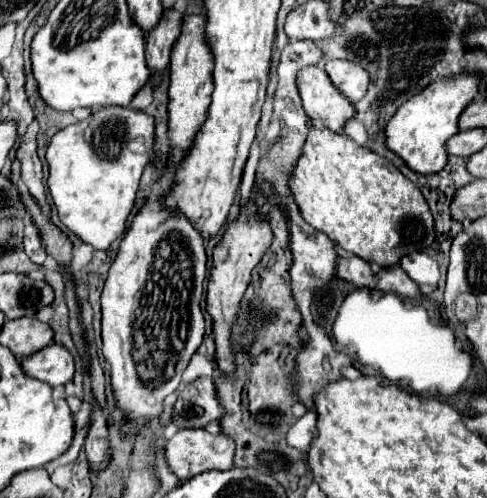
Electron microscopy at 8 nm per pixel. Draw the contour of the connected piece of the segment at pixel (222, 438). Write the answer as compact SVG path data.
M185 428L179 430L165 446L165 458L169 468L181 478L189 480L205 470L229 470L233 468L233 456L235 456L235 444L225 434L209 434L207 430L197 428Z

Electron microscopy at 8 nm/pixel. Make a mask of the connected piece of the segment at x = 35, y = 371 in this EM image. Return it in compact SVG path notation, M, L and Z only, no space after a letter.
M51 342L45 350L39 350L31 354L29 358L25 358L23 370L31 378L47 382L49 386L57 388L57 386L67 384L73 378L75 360L65 346Z

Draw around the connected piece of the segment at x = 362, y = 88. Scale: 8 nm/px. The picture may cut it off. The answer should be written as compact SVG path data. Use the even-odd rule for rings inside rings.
M329 60L325 64L325 72L331 76L333 84L351 100L357 102L365 96L369 86L369 72L361 68L355 60Z

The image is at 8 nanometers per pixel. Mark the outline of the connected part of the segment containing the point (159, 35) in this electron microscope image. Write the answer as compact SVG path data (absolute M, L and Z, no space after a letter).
M165 8L157 26L147 34L145 52L147 52L149 68L153 70L151 84L157 84L161 80L159 70L165 70L169 66L169 54L181 34L181 22L183 22L181 12L177 12L175 8Z

